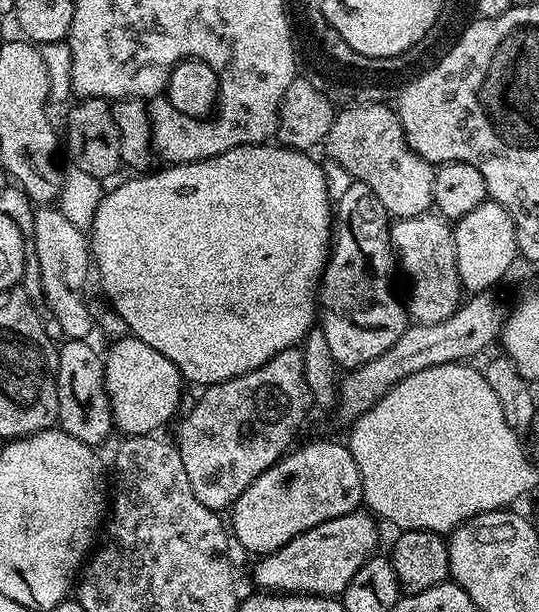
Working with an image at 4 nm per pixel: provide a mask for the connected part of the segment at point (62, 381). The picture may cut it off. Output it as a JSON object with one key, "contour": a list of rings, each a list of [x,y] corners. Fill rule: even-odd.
{"contour":[[[64,339],[58,345],[57,398],[59,399],[58,427],[73,438],[92,446],[113,432],[111,419],[111,399],[107,393],[105,360],[87,340]]]}

